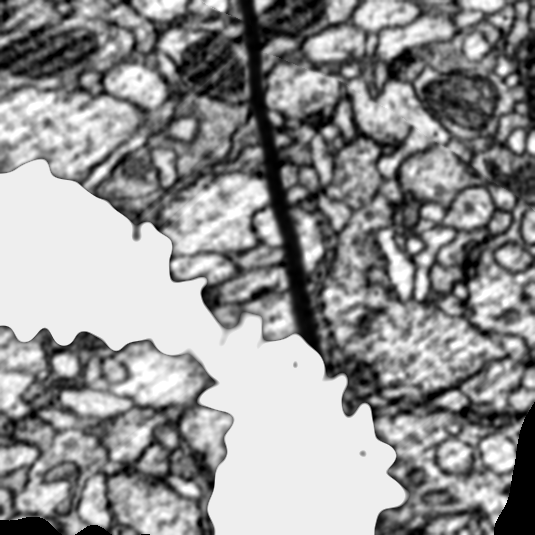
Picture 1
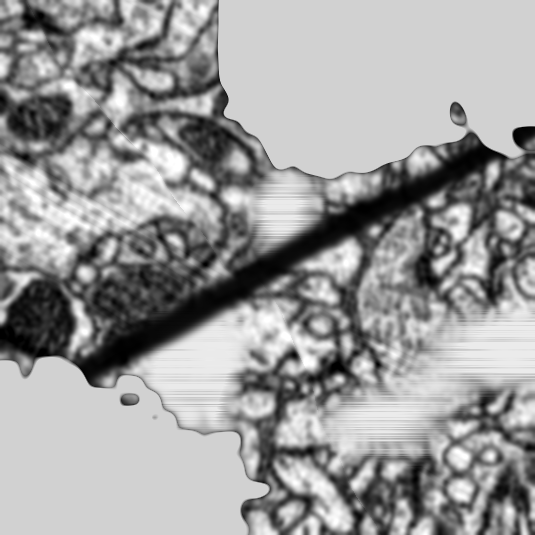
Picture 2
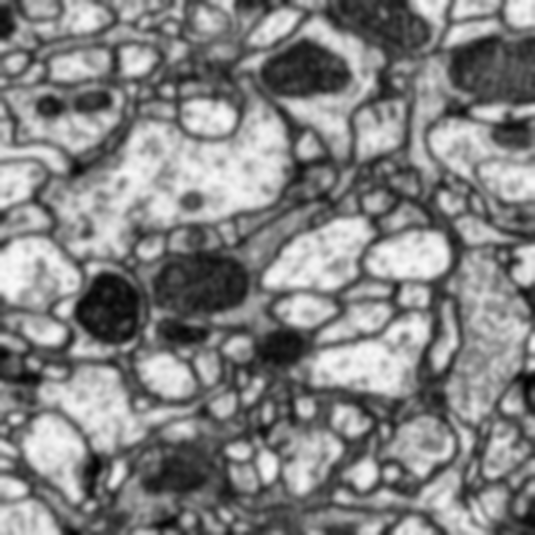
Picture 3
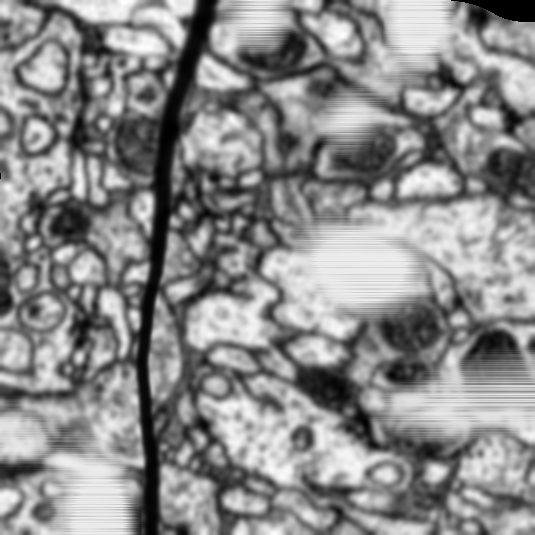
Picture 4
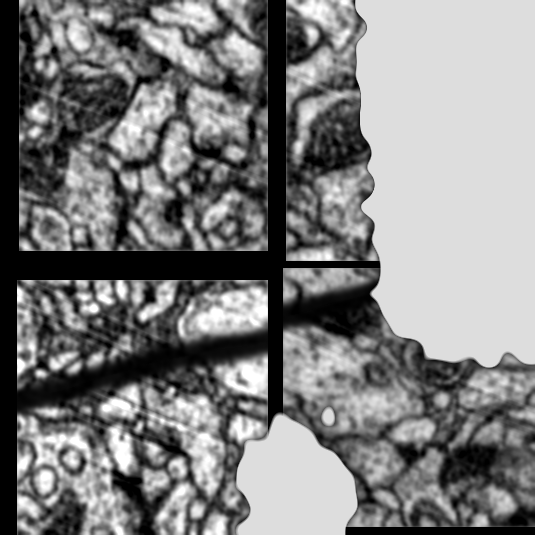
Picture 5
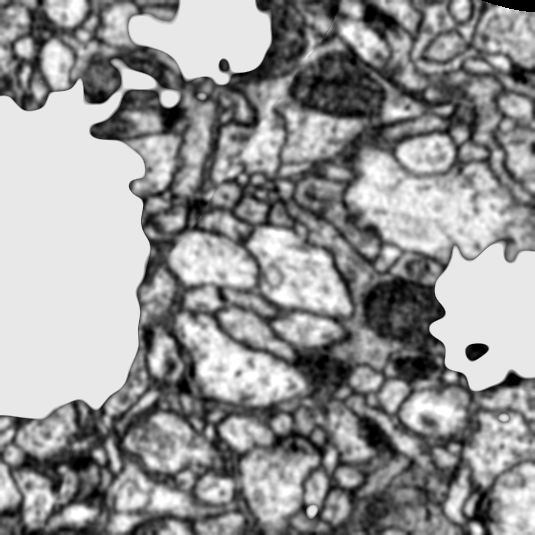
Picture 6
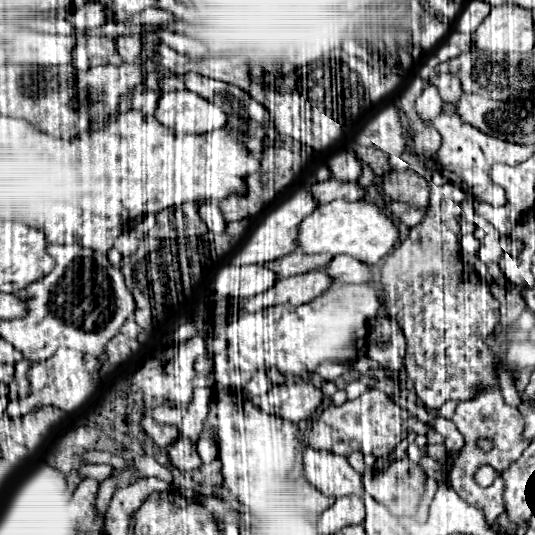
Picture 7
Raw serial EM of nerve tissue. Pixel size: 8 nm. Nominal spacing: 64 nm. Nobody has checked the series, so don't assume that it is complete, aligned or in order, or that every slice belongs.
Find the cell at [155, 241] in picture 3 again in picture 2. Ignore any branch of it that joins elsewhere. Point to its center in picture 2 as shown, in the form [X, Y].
[85, 273]

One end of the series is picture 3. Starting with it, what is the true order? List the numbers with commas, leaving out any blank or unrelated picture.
3, 6, 7, 2, 4, 1, 5

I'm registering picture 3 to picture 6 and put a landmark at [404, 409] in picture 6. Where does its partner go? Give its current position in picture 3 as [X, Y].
[187, 377]

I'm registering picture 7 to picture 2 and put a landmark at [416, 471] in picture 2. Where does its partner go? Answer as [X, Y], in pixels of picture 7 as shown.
[440, 456]

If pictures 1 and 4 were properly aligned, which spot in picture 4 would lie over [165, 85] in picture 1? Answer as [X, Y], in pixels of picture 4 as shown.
[403, 182]

